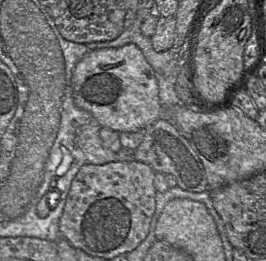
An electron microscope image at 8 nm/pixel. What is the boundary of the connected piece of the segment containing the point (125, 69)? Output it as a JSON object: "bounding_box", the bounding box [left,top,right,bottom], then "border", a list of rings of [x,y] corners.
{"bounding_box":[72,43,163,131],"border":[[[134,43],[89,51],[77,64],[72,91],[75,104],[113,131],[143,131],[163,116],[157,74]]]}

